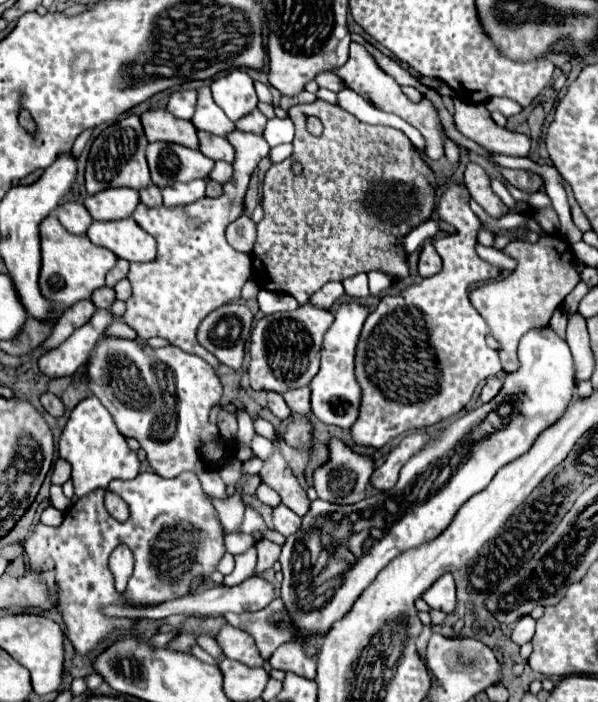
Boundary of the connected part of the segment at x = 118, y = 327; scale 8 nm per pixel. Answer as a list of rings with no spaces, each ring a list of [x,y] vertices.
[[[113,322],[113,324],[105,330],[103,338],[125,338],[125,340],[135,340],[137,336],[135,336],[135,332],[133,332],[127,324],[123,324],[123,322]]]

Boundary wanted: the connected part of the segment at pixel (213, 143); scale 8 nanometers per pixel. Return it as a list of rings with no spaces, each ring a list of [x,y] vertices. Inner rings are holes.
[[[199,132],[197,136],[199,136],[201,152],[205,156],[209,156],[211,160],[225,160],[225,162],[235,160],[235,150],[227,138],[219,138],[219,136],[213,136],[209,132]]]

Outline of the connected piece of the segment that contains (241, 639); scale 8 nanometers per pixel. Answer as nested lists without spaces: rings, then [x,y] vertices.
[[[227,626],[227,628],[223,628],[223,632],[219,632],[217,642],[223,648],[227,658],[239,660],[251,668],[263,668],[265,660],[261,658],[253,638],[247,632],[233,628],[233,626]]]

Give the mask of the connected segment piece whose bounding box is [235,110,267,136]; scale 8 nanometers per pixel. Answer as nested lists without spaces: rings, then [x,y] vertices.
[[[255,110],[255,112],[251,112],[251,116],[245,116],[235,126],[237,126],[237,130],[243,130],[243,132],[251,132],[251,134],[261,136],[263,130],[265,130],[265,124],[267,124],[267,118],[259,110]]]

